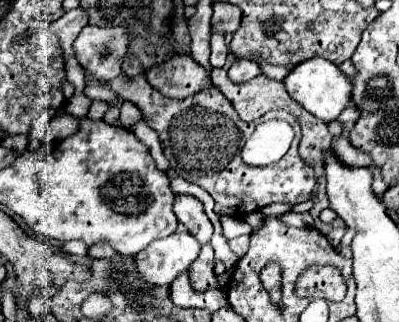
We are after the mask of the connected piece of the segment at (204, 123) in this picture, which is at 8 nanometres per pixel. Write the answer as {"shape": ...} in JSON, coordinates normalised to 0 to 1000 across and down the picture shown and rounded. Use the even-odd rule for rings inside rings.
{"shape":[[[358,230],[338,236],[328,255],[318,255],[308,236],[293,236],[293,248],[283,248],[273,267],[313,311],[328,311],[358,348],[358,373],[398,416],[424,516],[469,565],[484,565],[519,590],[539,621],[539,658],[549,671],[604,677],[609,665],[644,658],[684,627],[749,634],[779,621],[794,565],[784,522],[774,522],[744,478],[754,398],[724,348],[679,342],[639,376],[609,379],[594,348],[584,348],[574,311],[564,311],[564,298],[554,298],[539,267],[524,267],[519,280],[504,280],[459,311],[439,311],[414,304],[393,280],[383,280]],[[679,366],[719,373],[739,404],[724,472],[694,509],[664,522],[614,522],[614,503],[604,497],[604,447],[614,447],[634,398]]]}

